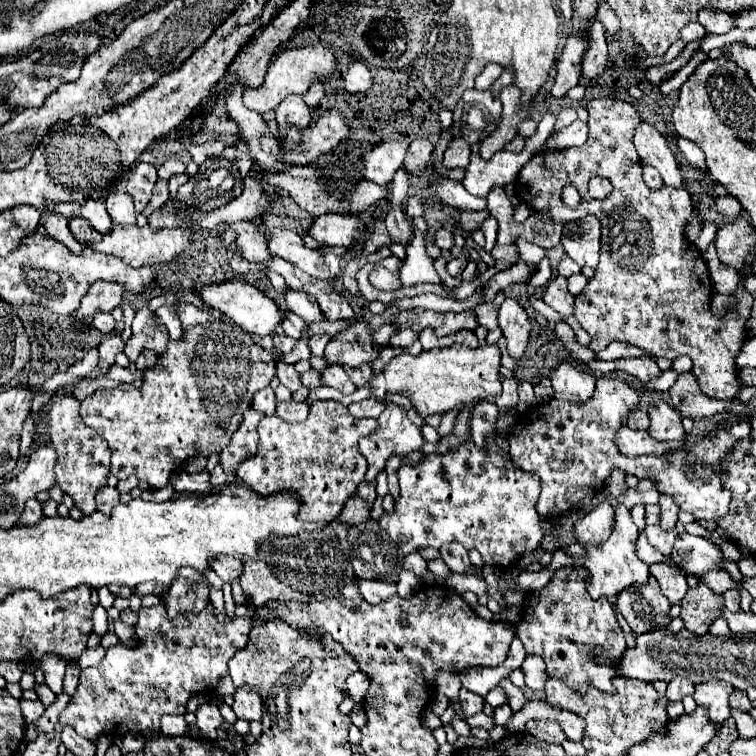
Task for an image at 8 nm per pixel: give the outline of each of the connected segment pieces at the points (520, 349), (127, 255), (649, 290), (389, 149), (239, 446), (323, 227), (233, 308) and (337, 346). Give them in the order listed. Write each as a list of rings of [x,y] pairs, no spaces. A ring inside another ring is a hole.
[[[507,298],[499,310],[499,326],[507,338],[507,352],[511,354],[511,358],[519,360],[527,348],[527,340],[531,332],[531,324],[525,308],[517,300]]]
[[[113,226],[107,234],[103,234],[103,238],[99,242],[83,242],[83,244],[89,246],[91,250],[95,250],[95,252],[115,254],[133,268],[141,268],[141,266],[153,266],[153,264],[159,264],[159,262],[169,262],[173,256],[177,256],[179,252],[183,252],[187,248],[191,236],[193,236],[193,230],[185,230],[185,228],[151,230],[149,226],[143,226],[143,228]]]
[[[593,98],[587,102],[589,112],[589,138],[579,148],[565,150],[543,150],[531,156],[531,160],[521,168],[515,190],[521,202],[525,202],[533,212],[547,212],[553,222],[566,224],[593,214],[601,218],[603,226],[603,248],[601,262],[595,270],[595,278],[585,286],[585,290],[575,298],[575,318],[583,330],[591,336],[591,350],[601,352],[611,342],[625,342],[631,346],[645,348],[651,356],[689,356],[693,360],[693,374],[701,390],[711,398],[733,398],[737,394],[737,366],[735,356],[745,340],[745,322],[751,314],[753,296],[745,292],[743,284],[735,292],[739,306],[725,318],[717,318],[711,312],[713,282],[709,270],[697,252],[694,244],[685,237],[685,224],[693,212],[691,194],[685,188],[677,190],[651,190],[641,178],[641,162],[633,146],[633,132],[641,124],[641,116],[633,104],[615,98]],[[593,176],[605,176],[613,184],[613,192],[605,200],[593,200],[587,192],[587,182]],[[565,184],[575,184],[581,192],[579,208],[567,208],[561,202],[561,188]]]
[[[391,140],[375,146],[363,158],[363,176],[375,184],[389,184],[393,174],[403,166],[409,140]]]
[[[247,408],[247,412],[243,414],[243,422],[239,426],[239,430],[233,434],[231,444],[227,448],[221,450],[221,464],[225,466],[227,472],[235,472],[237,464],[241,460],[251,458],[251,454],[255,454],[257,450],[257,424],[263,418],[263,412],[255,410],[255,408]]]
[[[321,214],[313,218],[307,234],[325,246],[349,246],[363,232],[363,222],[349,214]]]
[[[239,280],[201,286],[201,288],[195,290],[195,294],[201,298],[203,306],[209,306],[209,308],[225,314],[235,324],[239,324],[243,330],[247,330],[251,334],[259,334],[259,336],[263,336],[263,334],[275,334],[277,324],[281,324],[283,316],[285,316],[285,312],[279,310],[279,306],[275,304],[275,300],[271,300],[269,296],[265,296],[255,286],[251,286],[247,282],[239,282]]]
[[[357,322],[349,326],[347,330],[339,332],[325,350],[325,358],[329,364],[341,364],[341,366],[361,366],[365,362],[371,362],[377,358],[379,346],[371,344],[371,330],[367,324]]]

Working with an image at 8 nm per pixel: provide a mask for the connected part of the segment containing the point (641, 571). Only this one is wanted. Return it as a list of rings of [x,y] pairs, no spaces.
[[[619,504],[615,508],[615,528],[613,528],[613,534],[609,536],[607,542],[603,542],[599,546],[587,546],[587,556],[583,556],[583,558],[573,558],[573,556],[567,556],[565,552],[559,550],[559,552],[555,552],[551,564],[545,570],[541,570],[541,572],[523,572],[517,578],[515,584],[521,590],[539,590],[539,588],[543,588],[549,582],[553,570],[563,568],[563,566],[567,566],[567,568],[583,566],[583,568],[587,568],[591,572],[591,582],[589,582],[591,598],[607,596],[611,600],[623,588],[627,588],[627,586],[631,586],[635,582],[647,582],[649,580],[649,566],[635,554],[637,552],[637,548],[635,548],[637,546],[637,538],[639,538],[639,528],[635,526],[635,522],[631,518],[631,512],[623,504]]]

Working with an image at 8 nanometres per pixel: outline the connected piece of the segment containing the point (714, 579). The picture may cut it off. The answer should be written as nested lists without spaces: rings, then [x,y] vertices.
[[[711,572],[711,574],[703,574],[699,576],[705,584],[709,584],[715,592],[725,592],[729,588],[735,588],[735,582],[729,574],[723,574],[723,572]]]

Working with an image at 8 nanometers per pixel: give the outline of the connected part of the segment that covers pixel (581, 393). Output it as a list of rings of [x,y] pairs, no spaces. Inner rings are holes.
[[[561,360],[551,370],[551,382],[555,390],[555,398],[569,400],[569,402],[583,402],[591,398],[595,390],[595,376],[579,370],[571,360]]]

